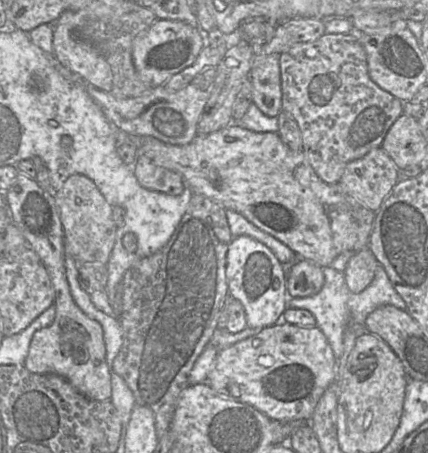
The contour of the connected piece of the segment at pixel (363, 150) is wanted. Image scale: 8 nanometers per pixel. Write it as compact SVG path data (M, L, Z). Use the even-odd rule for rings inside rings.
M357 31L349 34L327 34L325 33L315 41L297 43L289 50L280 54L280 74L282 89L282 110L290 113L297 122L302 136L303 152L318 177L327 184L337 184L345 170L346 165L356 159L365 156L370 150L378 148L393 123L403 114L403 101L391 95L374 83L369 74L367 57L363 46L356 37Z

